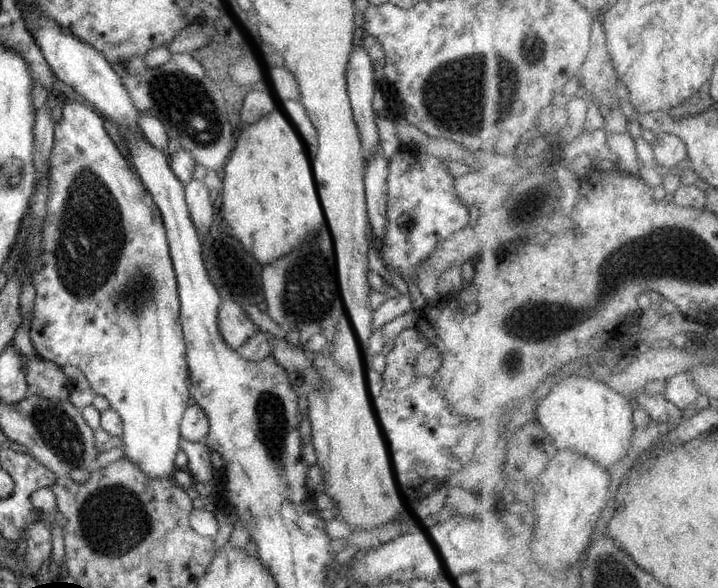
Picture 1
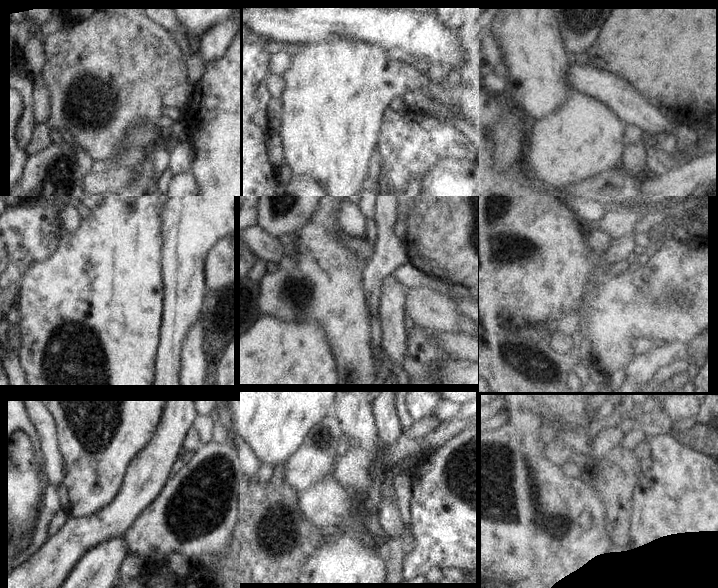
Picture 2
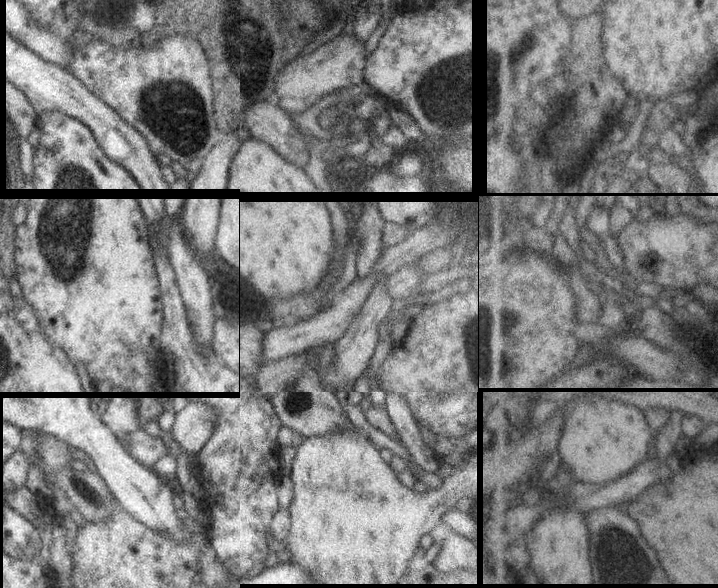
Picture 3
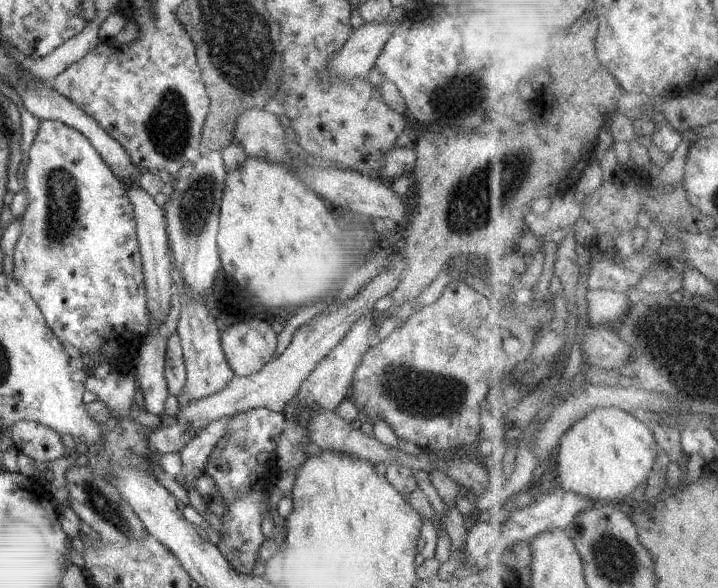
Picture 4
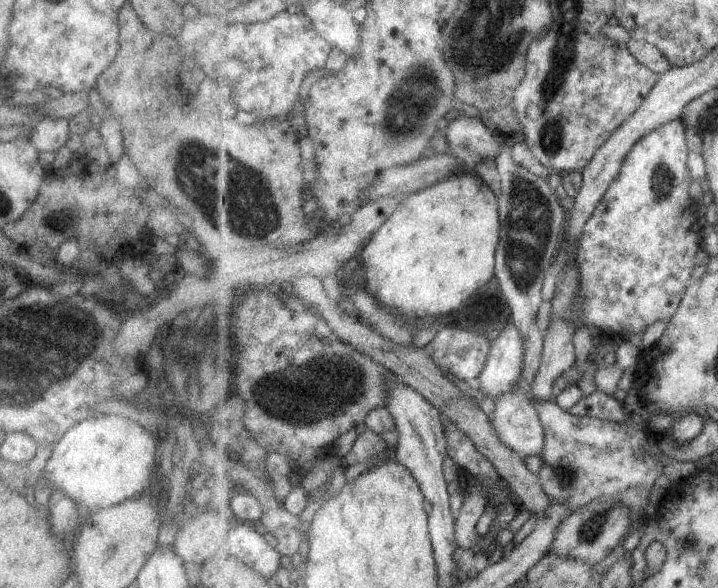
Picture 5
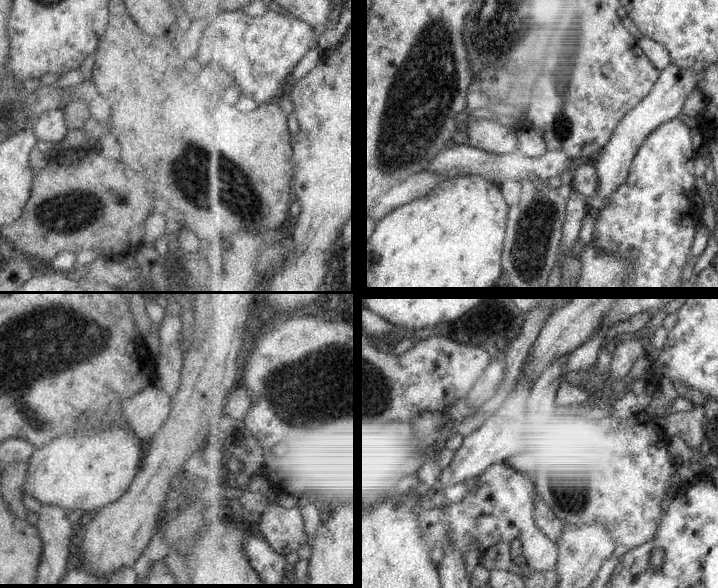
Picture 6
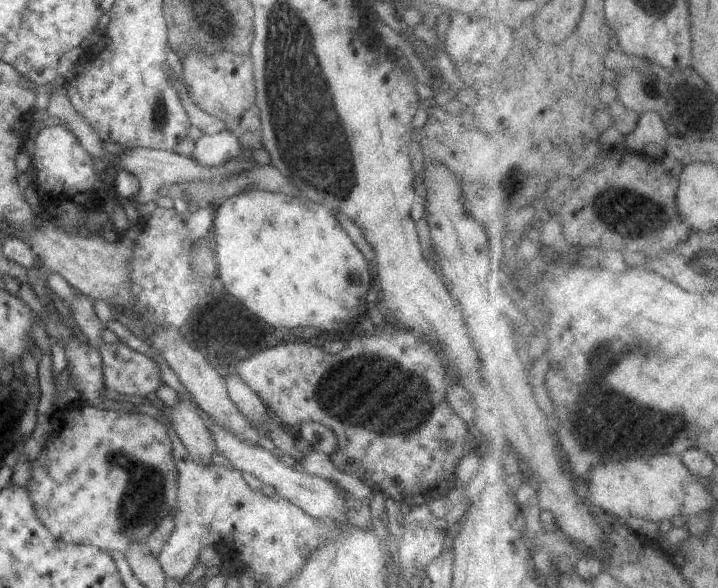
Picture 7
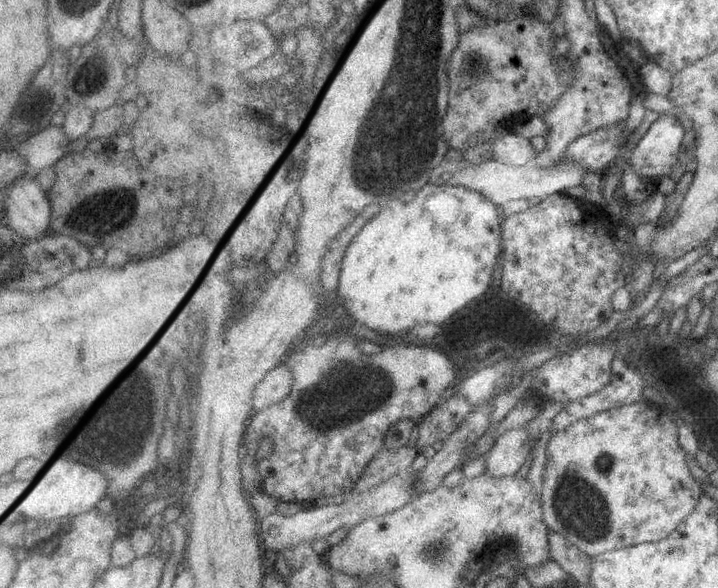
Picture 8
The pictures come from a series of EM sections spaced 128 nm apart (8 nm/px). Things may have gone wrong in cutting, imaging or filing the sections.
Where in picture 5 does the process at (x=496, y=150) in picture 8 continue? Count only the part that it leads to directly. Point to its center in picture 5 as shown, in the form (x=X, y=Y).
(x=469, y=138)

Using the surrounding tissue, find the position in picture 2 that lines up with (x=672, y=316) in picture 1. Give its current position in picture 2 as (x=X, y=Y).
(x=665, y=239)

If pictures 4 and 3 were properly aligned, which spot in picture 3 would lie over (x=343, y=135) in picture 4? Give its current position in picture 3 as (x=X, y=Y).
(x=336, y=130)

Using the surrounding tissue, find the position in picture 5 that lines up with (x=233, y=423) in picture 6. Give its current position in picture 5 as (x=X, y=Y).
(x=240, y=427)

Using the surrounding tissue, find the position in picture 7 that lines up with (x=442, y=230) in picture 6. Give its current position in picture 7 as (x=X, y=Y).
(x=282, y=237)

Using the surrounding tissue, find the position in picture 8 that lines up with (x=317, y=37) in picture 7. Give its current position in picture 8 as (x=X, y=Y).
(x=389, y=29)

